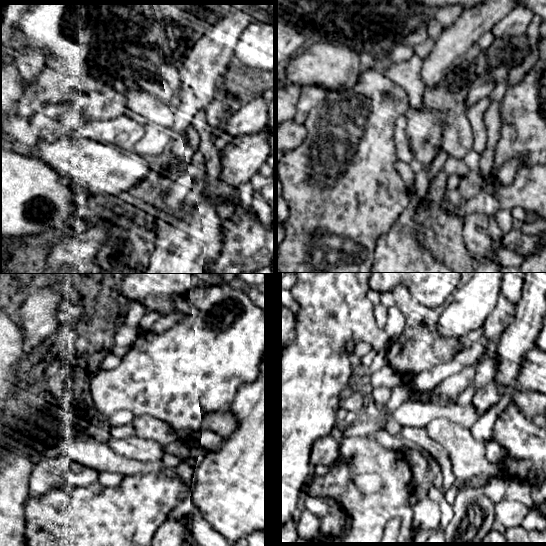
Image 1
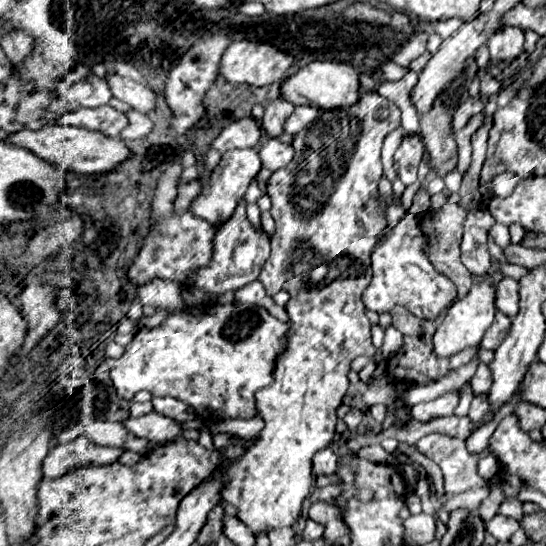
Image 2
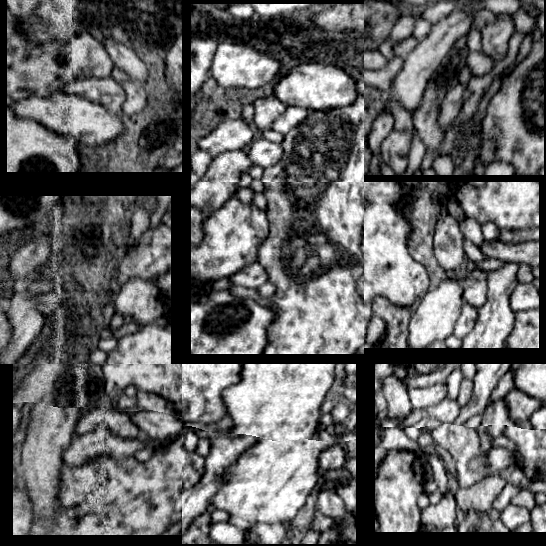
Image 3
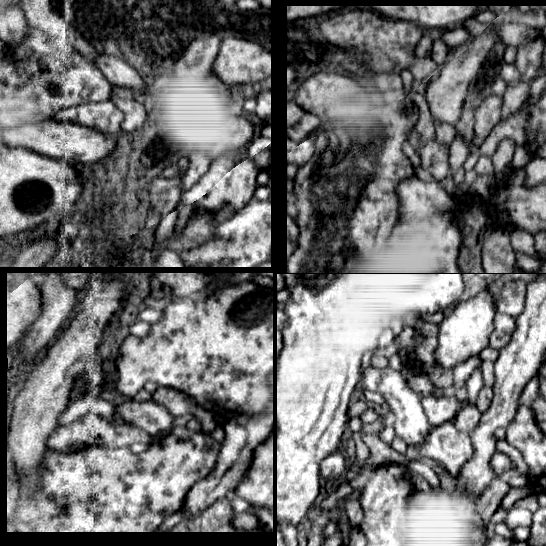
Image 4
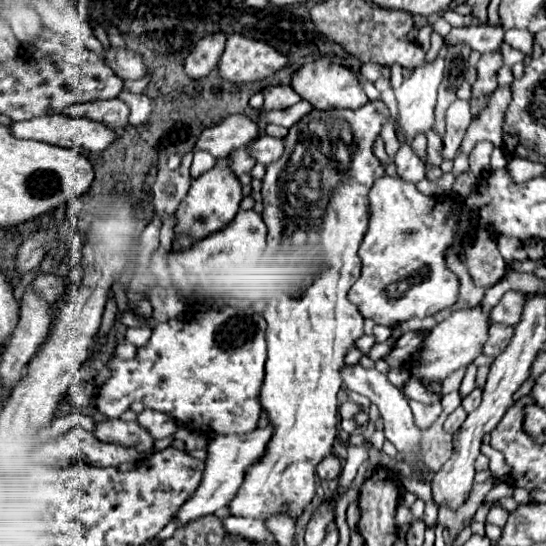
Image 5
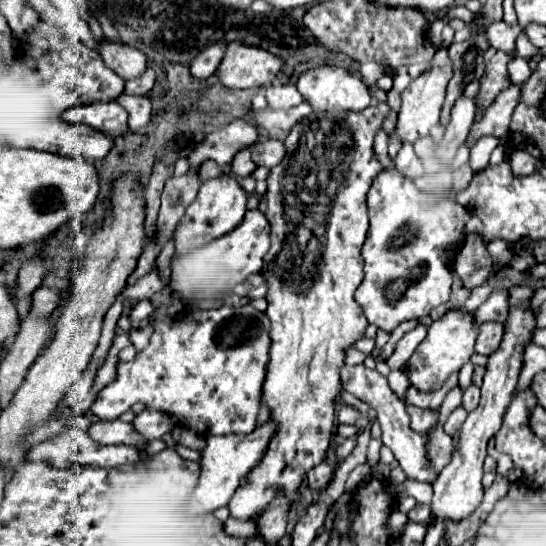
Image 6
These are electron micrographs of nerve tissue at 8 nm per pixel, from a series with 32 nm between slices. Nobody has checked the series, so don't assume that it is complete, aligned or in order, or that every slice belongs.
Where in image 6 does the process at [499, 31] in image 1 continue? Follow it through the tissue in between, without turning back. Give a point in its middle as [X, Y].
[497, 81]

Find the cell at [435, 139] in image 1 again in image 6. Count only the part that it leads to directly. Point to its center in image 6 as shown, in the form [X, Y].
[408, 164]

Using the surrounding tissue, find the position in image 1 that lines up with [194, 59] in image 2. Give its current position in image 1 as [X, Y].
[208, 43]

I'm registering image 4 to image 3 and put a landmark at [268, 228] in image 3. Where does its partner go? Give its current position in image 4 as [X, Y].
[300, 241]

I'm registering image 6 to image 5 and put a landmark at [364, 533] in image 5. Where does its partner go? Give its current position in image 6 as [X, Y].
[355, 539]

